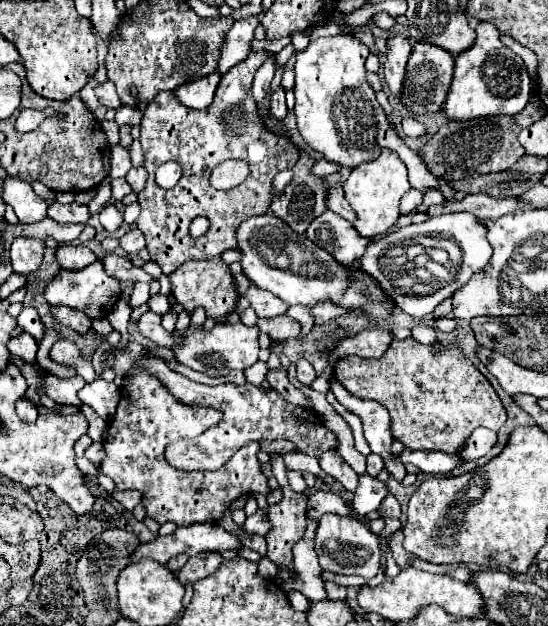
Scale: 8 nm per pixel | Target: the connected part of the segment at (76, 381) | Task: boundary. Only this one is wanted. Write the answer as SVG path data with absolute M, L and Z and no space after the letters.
M46 376L44 378L44 392L52 398L52 400L56 400L56 402L60 402L60 404L74 404L74 406L80 406L82 402L78 400L78 396L76 396L76 392L84 386L86 382L82 380L82 376L72 376L72 378L58 378L58 376Z

